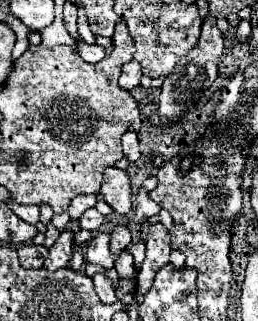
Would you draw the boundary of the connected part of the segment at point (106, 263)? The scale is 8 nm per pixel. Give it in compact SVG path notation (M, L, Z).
M99 233L87 243L85 259L95 265L103 265L107 269L113 267L113 255L109 251L109 233Z

